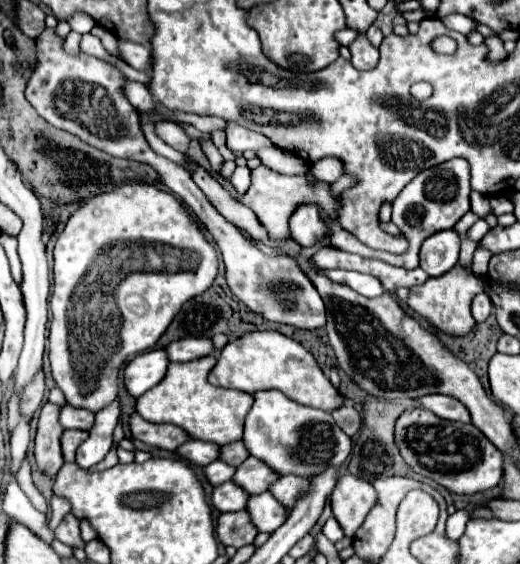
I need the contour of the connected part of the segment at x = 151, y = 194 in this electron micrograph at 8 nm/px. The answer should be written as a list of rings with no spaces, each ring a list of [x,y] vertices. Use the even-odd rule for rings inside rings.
[[[124,185],[122,189],[116,189],[114,193],[102,193],[98,197],[92,197],[88,199],[88,203],[84,203],[78,211],[74,211],[74,215],[68,219],[64,231],[58,235],[56,239],[56,247],[53,250],[54,265],[53,265],[53,291],[50,296],[50,335],[48,335],[48,357],[50,357],[50,365],[52,365],[52,377],[58,385],[58,389],[64,393],[66,397],[66,403],[72,405],[72,407],[78,407],[78,409],[88,409],[90,413],[98,413],[100,409],[104,409],[106,405],[110,405],[114,399],[116,399],[116,391],[118,391],[118,371],[136,355],[140,355],[142,351],[150,349],[158,337],[168,329],[170,321],[174,319],[174,315],[180,311],[180,307],[204,293],[216,273],[218,273],[218,257],[216,257],[216,251],[214,247],[204,239],[204,235],[200,233],[198,225],[194,223],[194,219],[188,215],[188,211],[166,191],[160,191],[158,187],[152,187],[152,185]],[[114,241],[126,241],[126,245],[122,247],[136,247],[136,259],[134,259],[134,253],[130,255],[106,255],[102,253],[104,247],[110,247]],[[132,269],[158,269],[158,271],[150,271],[150,273],[144,273],[144,271],[132,271]]]

